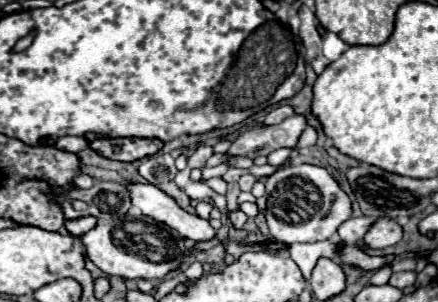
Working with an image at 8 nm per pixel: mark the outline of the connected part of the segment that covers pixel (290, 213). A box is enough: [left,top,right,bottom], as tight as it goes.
[256,165,352,245]

